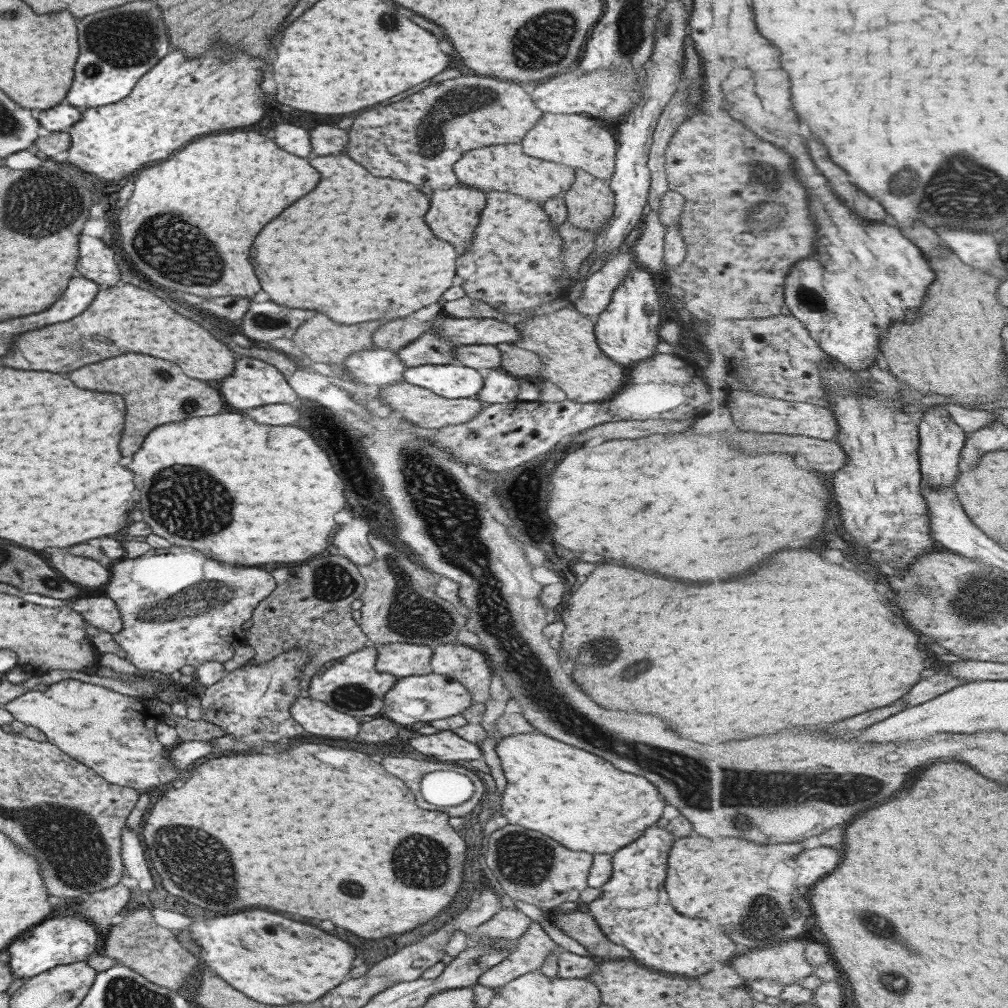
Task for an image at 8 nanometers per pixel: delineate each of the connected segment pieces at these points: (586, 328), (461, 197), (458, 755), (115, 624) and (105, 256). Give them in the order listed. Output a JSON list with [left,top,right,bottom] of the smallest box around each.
[[514,304,625,403],[425,184,486,254],[409,731,481,760],[63,595,122,635],[76,234,120,288]]

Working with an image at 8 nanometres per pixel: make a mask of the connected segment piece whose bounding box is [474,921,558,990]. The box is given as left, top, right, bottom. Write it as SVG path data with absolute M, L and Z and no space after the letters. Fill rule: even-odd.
M530 921L527 930L518 936L508 959L500 960L495 966L485 969L477 977L474 988L501 988L526 972L539 969L543 960L554 950L558 950L558 945L547 937L539 923Z

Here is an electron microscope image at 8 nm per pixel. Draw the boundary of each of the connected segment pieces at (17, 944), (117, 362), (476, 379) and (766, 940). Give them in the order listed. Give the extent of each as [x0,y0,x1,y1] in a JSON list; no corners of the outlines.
[[7,913,102,979],[71,354,225,456],[402,364,482,399],[665,836,841,956]]

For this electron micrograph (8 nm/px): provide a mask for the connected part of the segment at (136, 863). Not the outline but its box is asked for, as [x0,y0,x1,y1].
[120,827,153,890]

